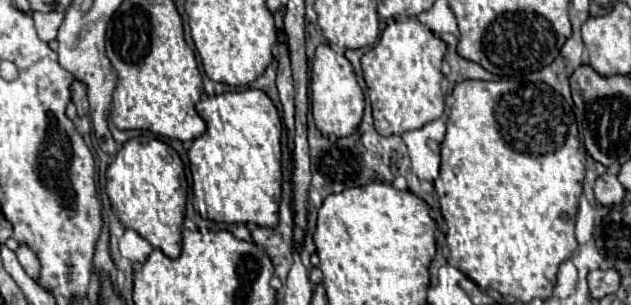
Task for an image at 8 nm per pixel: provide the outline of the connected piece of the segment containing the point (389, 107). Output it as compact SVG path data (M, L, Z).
M405 17L389 21L379 43L361 57L363 77L373 105L375 129L381 135L389 137L411 129L421 129L425 123L443 115L445 95L441 89L441 63L445 51L447 45L425 25L421 25L417 17Z

